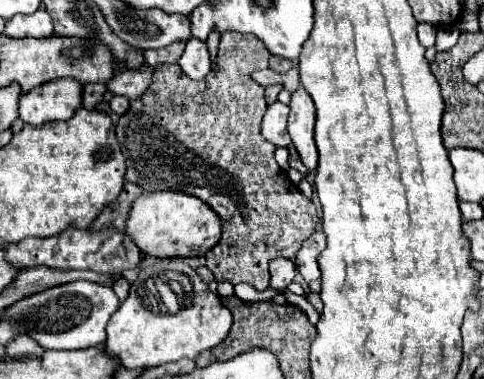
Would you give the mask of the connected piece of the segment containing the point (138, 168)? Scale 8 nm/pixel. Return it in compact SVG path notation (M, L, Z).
M224 33L222 39L220 39L220 49L218 49L218 69L216 71L210 71L202 81L192 81L188 79L182 69L178 65L162 65L162 67L156 67L154 69L154 75L152 75L152 83L150 87L146 89L146 93L134 101L130 101L130 111L126 111L126 115L120 117L118 125L116 125L116 137L118 137L118 143L122 147L122 153L126 157L126 165L128 165L128 171L126 171L126 181L130 183L136 183L140 185L144 191L148 193L154 193L154 191L178 191L178 193L186 193L186 195L194 195L202 201L206 201L214 211L216 215L220 217L222 221L222 237L220 237L220 243L216 243L208 253L206 253L206 267L214 273L216 281L230 281L232 285L238 285L238 283L248 283L252 285L254 289L258 291L264 291L268 289L268 281L270 281L270 273L268 273L268 263L276 257L294 257L300 249L300 245L316 231L316 207L310 199L306 199L298 187L294 187L288 179L288 175L278 167L278 163L274 161L274 145L270 141L264 139L264 135L260 133L260 123L262 123L262 117L266 113L266 101L264 101L264 89L254 83L250 79L250 73L256 71L256 69L266 69L268 67L268 59L270 59L270 51L254 37L254 35L242 35L242 33Z

